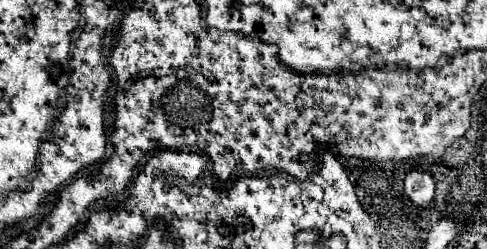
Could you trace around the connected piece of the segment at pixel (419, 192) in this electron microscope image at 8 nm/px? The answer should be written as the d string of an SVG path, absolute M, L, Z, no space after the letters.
M410 171L404 181L406 197L416 207L430 207L434 199L434 179L426 171Z

